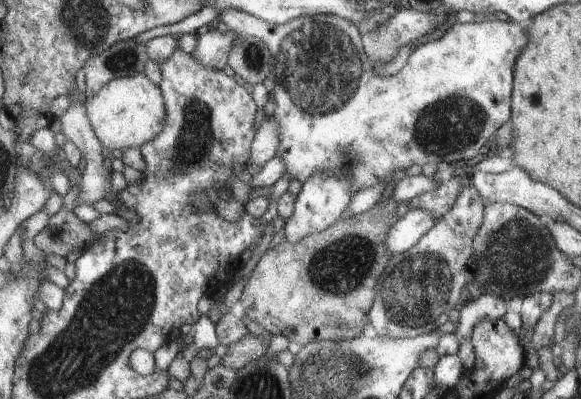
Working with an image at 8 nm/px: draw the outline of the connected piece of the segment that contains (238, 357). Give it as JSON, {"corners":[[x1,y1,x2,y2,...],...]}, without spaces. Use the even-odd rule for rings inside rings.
{"corners":[[245,333,236,343,227,346,227,352,220,359,220,365,239,370,253,359,259,359,265,353,267,339,259,339,251,333]]}

